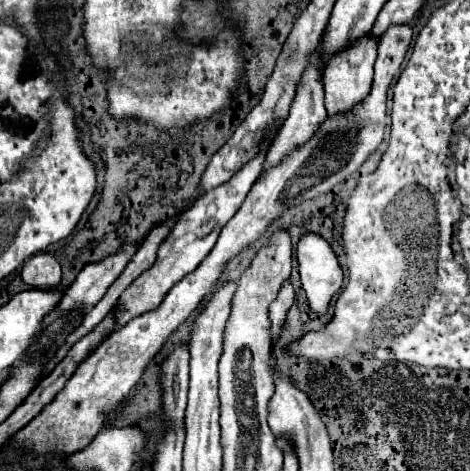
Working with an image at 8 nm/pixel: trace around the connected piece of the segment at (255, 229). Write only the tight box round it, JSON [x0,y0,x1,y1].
[17,24,413,454]

